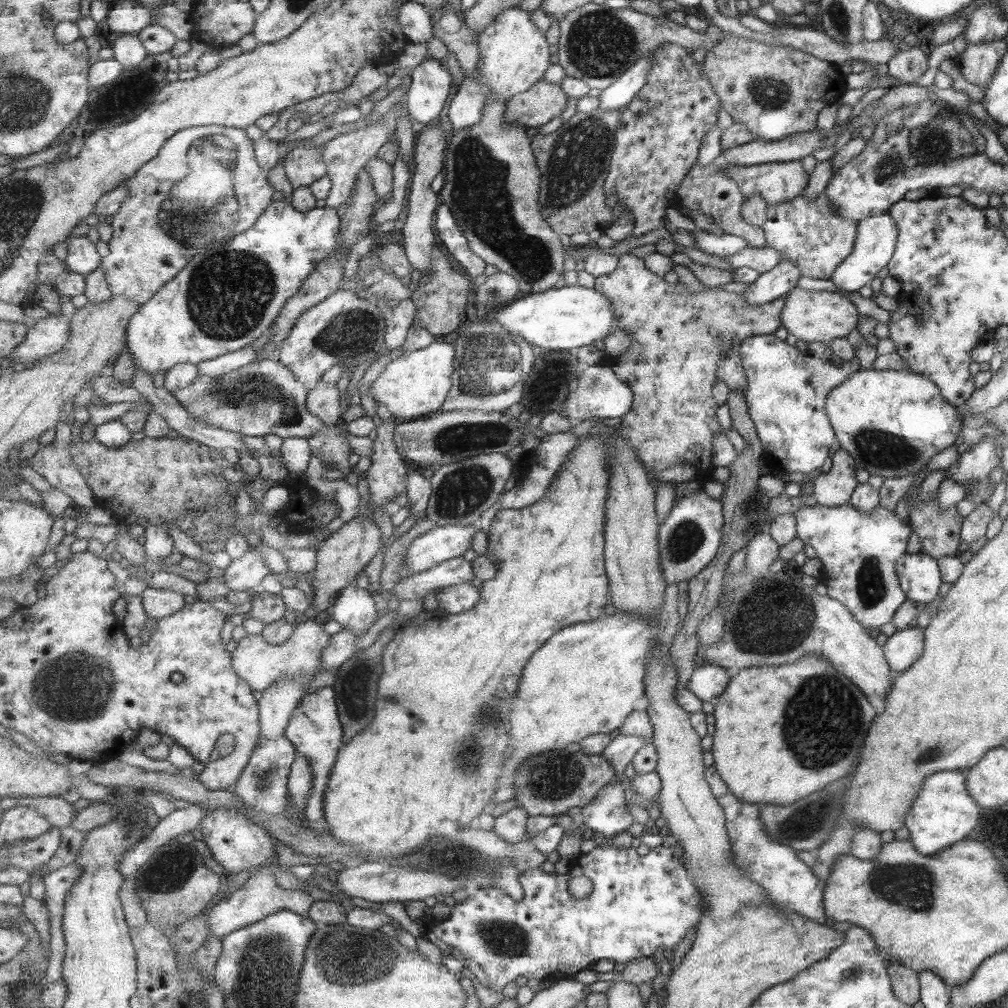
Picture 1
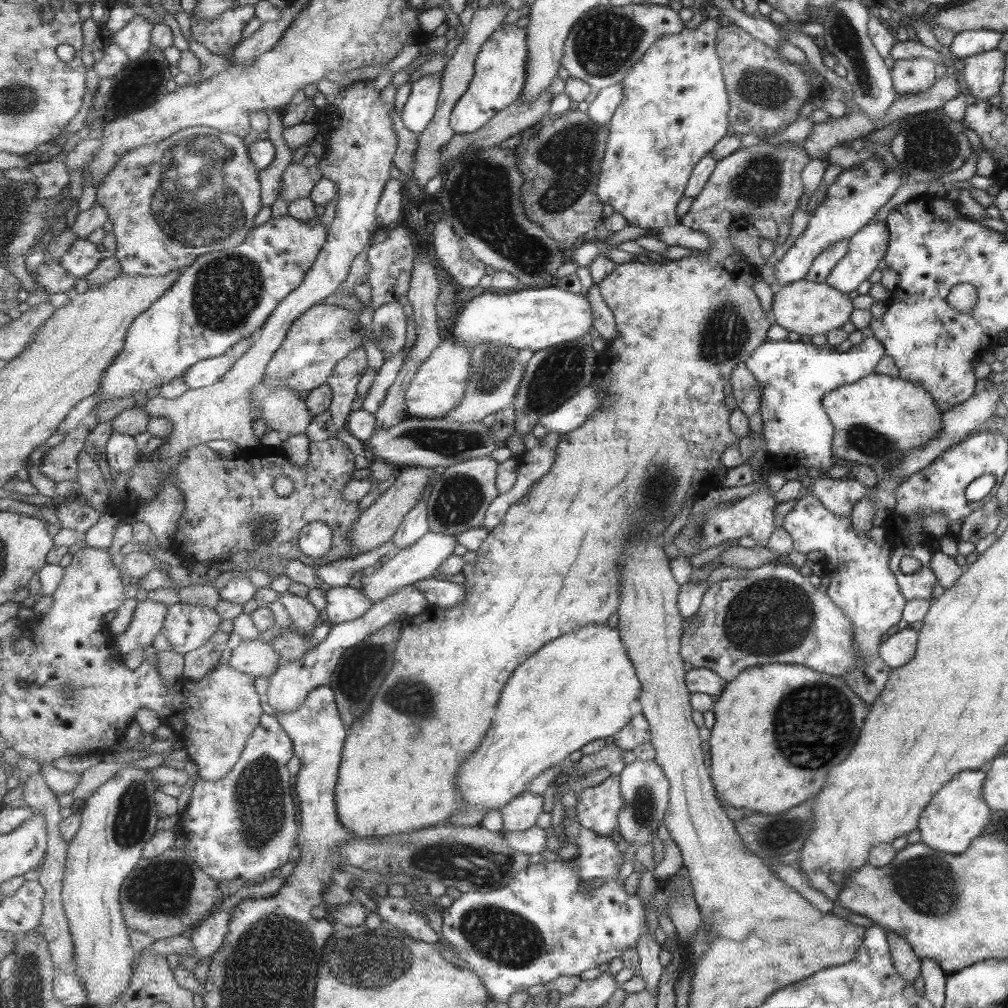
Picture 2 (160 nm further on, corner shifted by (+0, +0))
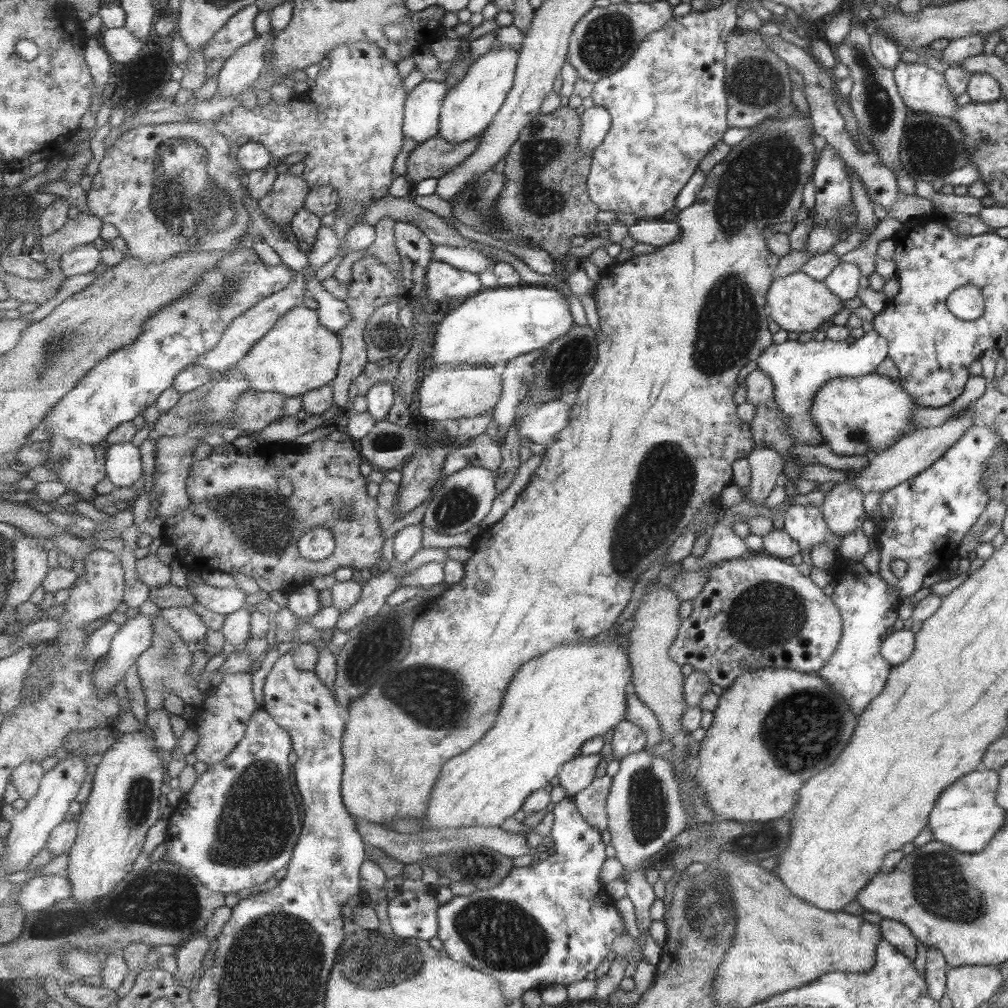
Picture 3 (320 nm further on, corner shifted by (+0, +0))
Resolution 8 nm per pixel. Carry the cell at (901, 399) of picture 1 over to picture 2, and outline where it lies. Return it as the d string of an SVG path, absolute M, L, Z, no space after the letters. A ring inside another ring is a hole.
M875 374L864 376L862 379L835 388L835 391L827 392L822 398L822 408L834 424L833 453L838 462L873 466L879 464L885 468L889 463L898 463L906 452L917 447L922 447L934 439L942 430L942 412L931 398L931 394L923 389L923 386L914 382L903 380L902 377L891 377Z

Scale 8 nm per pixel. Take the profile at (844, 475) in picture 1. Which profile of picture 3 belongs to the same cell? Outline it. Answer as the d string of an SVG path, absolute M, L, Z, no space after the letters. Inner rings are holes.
M844 481L833 485L825 493L824 501L818 506L825 523L835 537L843 537L863 524L867 518L862 507L861 489Z

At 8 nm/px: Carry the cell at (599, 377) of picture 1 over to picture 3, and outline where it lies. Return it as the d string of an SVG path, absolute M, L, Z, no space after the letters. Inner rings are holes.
M573 398L556 400L538 405L530 414L518 420L516 425L518 426L519 436L521 438L528 438L531 443L542 444L548 448L556 440L556 434L560 433L569 424L573 406Z

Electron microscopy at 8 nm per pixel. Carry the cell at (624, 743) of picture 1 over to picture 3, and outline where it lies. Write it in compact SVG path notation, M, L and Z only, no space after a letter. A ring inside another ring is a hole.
M581 755L562 767L558 775L559 784L564 788L568 797L575 798L593 784L599 764L602 762L603 758L600 755Z

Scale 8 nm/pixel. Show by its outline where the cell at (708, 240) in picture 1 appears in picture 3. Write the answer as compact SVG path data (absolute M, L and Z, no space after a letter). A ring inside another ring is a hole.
M660 218L637 220L628 231L639 244L650 244L658 248L671 244L679 233L680 228L675 220L664 221Z

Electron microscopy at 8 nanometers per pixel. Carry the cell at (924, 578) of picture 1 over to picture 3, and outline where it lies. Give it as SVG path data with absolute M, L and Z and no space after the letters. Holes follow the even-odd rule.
M973 424L968 426L963 434L938 458L929 468L909 478L901 484L886 490L878 500L874 513L869 513L867 518L873 523L877 548L879 550L878 574L897 593L903 597L911 597L921 588L921 578L929 574L939 573L950 568L956 559L959 543L966 537L967 532L981 517L990 502L989 493L982 486L982 472L989 464L989 458L1003 444L1001 436L992 428L985 425ZM892 560L903 560L907 571L903 577L897 578L891 573L889 564Z

